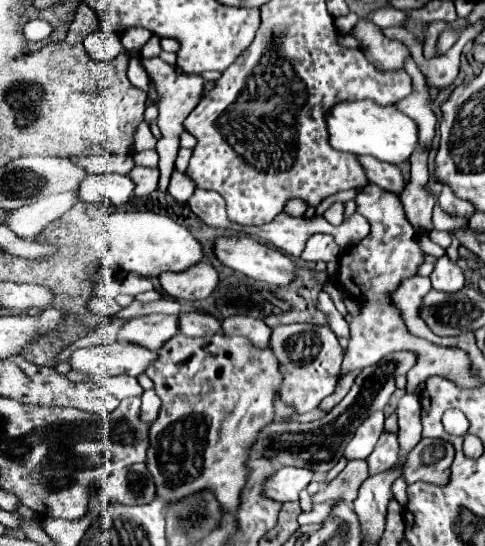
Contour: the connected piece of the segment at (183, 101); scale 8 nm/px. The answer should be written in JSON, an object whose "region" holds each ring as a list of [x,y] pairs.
{"region":[[[150,58],[150,60],[142,60],[148,76],[154,80],[158,92],[160,92],[160,102],[158,102],[158,110],[160,110],[160,116],[156,120],[156,124],[160,126],[160,132],[162,136],[158,138],[158,144],[156,144],[156,150],[160,154],[160,184],[158,184],[158,190],[160,192],[168,192],[168,184],[170,184],[170,176],[172,176],[172,170],[174,170],[174,160],[176,160],[176,154],[178,154],[178,138],[182,134],[182,122],[184,118],[192,112],[192,108],[200,102],[202,98],[202,92],[204,92],[204,84],[206,80],[200,76],[200,74],[186,74],[186,72],[176,72],[176,68],[172,64],[166,64],[164,60],[160,58]]]}

